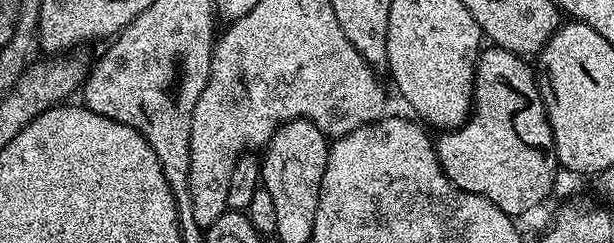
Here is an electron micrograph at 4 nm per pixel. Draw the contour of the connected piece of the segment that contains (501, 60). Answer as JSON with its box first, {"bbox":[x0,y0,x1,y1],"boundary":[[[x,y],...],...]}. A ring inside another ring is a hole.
{"bbox":[435,47,557,219],"boundary":[[[487,47],[480,52],[479,62],[475,64],[475,96],[473,98],[473,112],[458,129],[448,129],[438,134],[435,141],[435,157],[441,163],[443,173],[450,179],[461,191],[469,191],[473,195],[481,195],[489,199],[501,211],[505,211],[513,219],[519,219],[522,213],[527,213],[530,209],[535,209],[551,193],[551,188],[555,185],[555,169],[557,162],[555,160],[555,144],[553,143],[553,131],[549,127],[547,118],[547,108],[543,102],[543,96],[539,94],[539,83],[537,73],[534,68],[526,65],[524,58],[517,53],[510,53],[498,47]]]}

